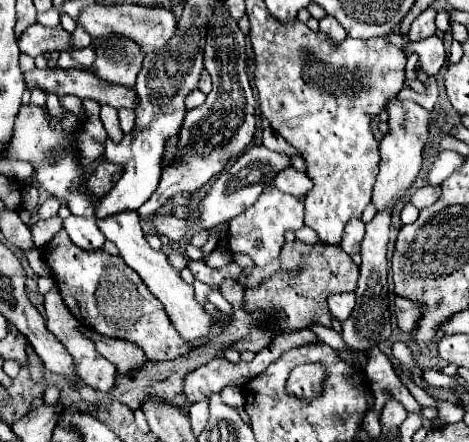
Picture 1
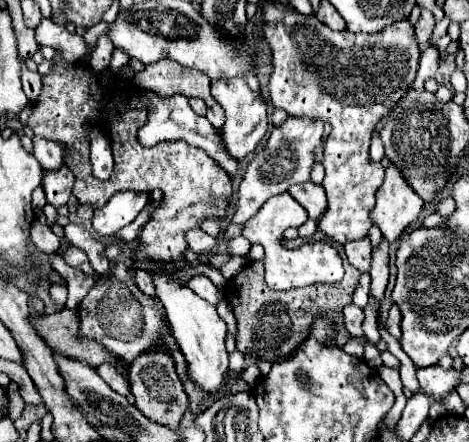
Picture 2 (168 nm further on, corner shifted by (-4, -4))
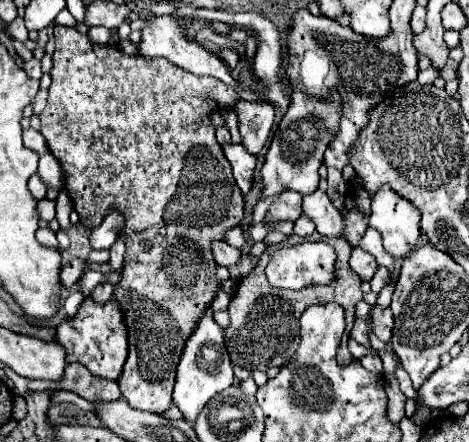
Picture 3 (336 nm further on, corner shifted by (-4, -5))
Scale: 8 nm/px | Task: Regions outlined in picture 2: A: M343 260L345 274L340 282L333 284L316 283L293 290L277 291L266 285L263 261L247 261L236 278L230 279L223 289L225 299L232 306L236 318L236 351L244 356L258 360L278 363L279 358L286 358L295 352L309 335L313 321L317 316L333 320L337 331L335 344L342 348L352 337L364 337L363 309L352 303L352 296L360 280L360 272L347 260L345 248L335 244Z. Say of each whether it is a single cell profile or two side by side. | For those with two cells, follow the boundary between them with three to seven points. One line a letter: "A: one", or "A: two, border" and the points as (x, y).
A: two, border (351, 303), (342, 310), (343, 324), (349, 334)

